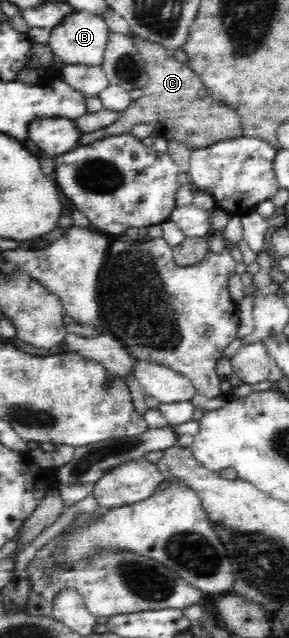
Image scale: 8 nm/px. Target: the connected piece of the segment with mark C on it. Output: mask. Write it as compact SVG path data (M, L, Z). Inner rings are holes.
M133 32L130 36L149 74L147 84L142 88L141 96L133 100L121 113L119 120L107 128L85 132L79 140L79 146L92 144L93 141L102 140L107 136L130 134L133 126L139 123L149 123L155 129L155 135L164 137L167 141L175 140L191 151L223 140L243 137L243 121L239 113L226 104L213 100L194 71L173 57L173 49L165 48L157 42L143 40Z

